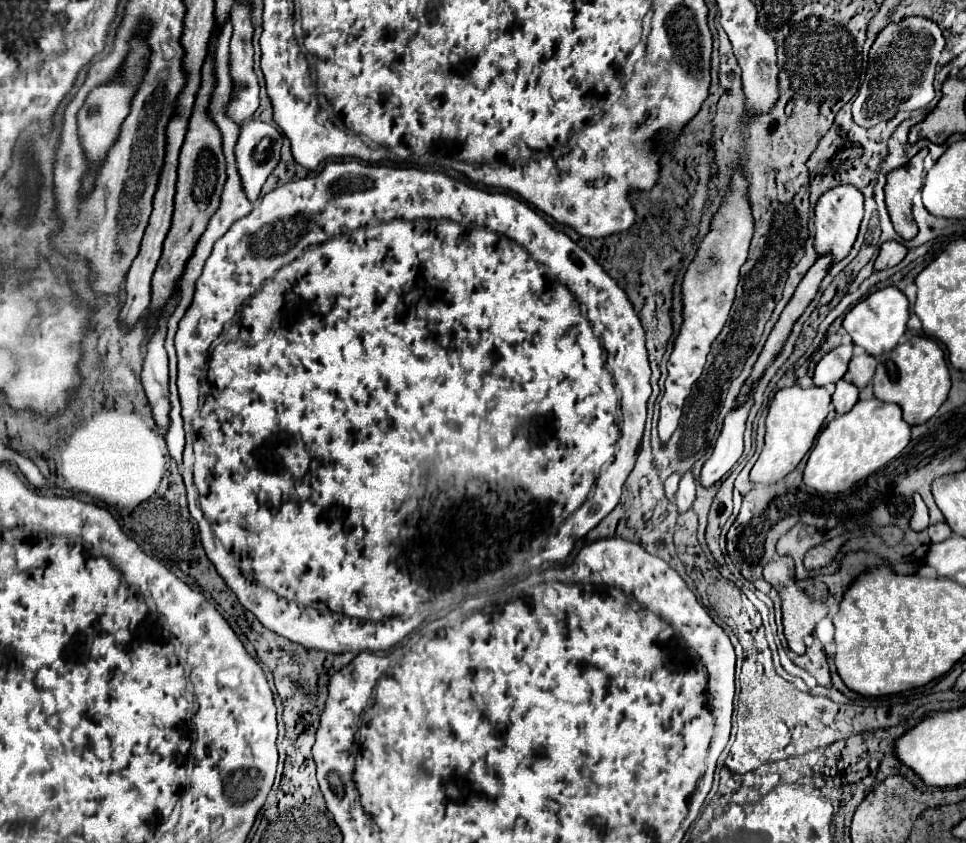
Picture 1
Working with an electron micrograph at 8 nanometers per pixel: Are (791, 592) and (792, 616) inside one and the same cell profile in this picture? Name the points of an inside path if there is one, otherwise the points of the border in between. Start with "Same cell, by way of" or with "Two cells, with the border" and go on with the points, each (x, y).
Same cell, by way of (795, 604)

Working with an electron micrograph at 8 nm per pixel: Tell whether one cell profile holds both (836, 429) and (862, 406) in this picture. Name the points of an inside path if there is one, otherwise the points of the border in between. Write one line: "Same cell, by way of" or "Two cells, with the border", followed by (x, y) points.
Same cell, by way of (844, 420)

